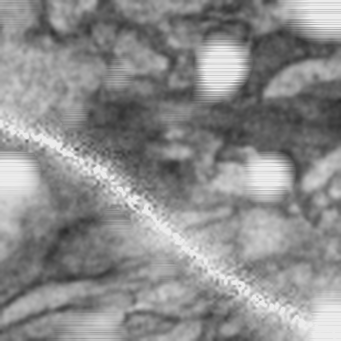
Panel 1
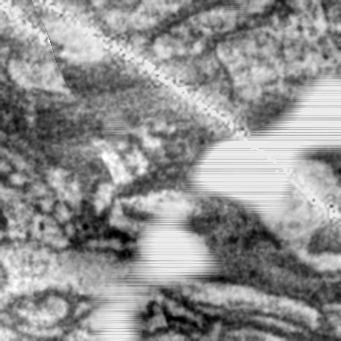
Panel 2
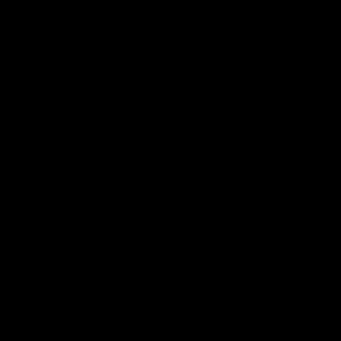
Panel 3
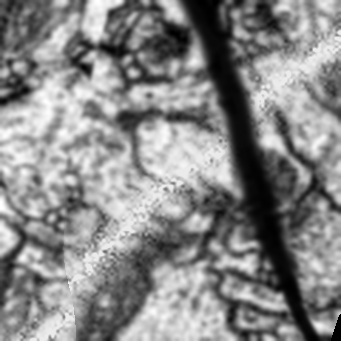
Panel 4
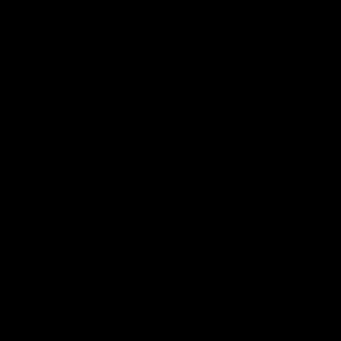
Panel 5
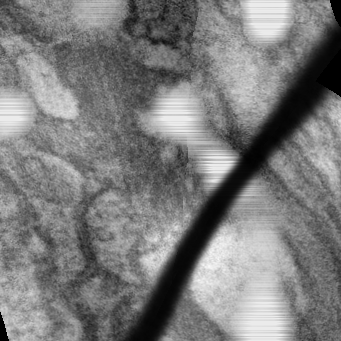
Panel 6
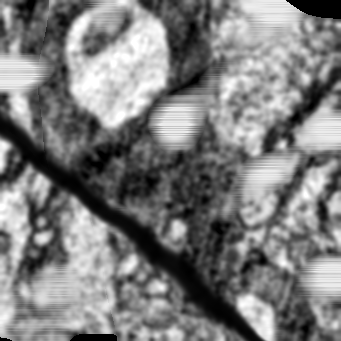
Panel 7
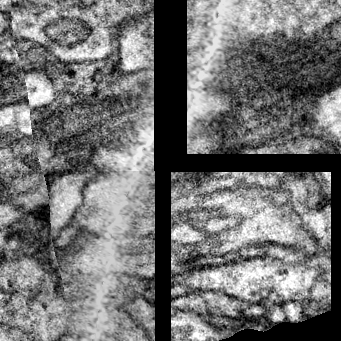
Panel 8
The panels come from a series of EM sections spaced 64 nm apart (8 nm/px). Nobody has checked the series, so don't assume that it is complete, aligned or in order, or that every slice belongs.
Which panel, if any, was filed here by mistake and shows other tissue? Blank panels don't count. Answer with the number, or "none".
4

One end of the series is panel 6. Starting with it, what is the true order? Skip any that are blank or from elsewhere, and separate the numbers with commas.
6, 7, 2, 1, 8

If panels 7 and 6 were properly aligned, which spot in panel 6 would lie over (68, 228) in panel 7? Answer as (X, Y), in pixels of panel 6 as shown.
(256, 83)

